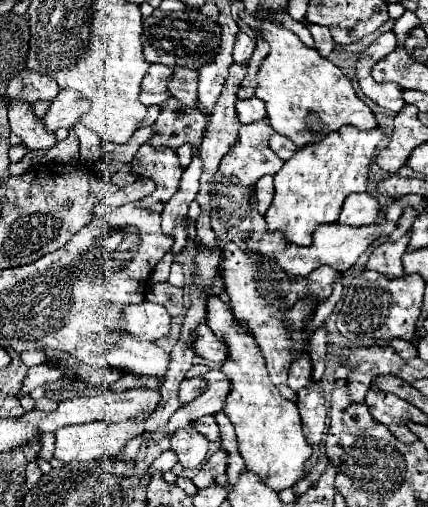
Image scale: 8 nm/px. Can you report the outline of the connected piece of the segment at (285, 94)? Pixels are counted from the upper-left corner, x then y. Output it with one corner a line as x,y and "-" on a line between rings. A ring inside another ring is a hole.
271,21
261,23
257,33
269,43
271,51
261,63
255,95
265,101
267,117
277,133
295,141
297,147
303,147
321,141
329,131
343,125
353,125
357,129
377,127
375,115
357,97
351,81
337,65
321,57
317,49
307,47
293,31

